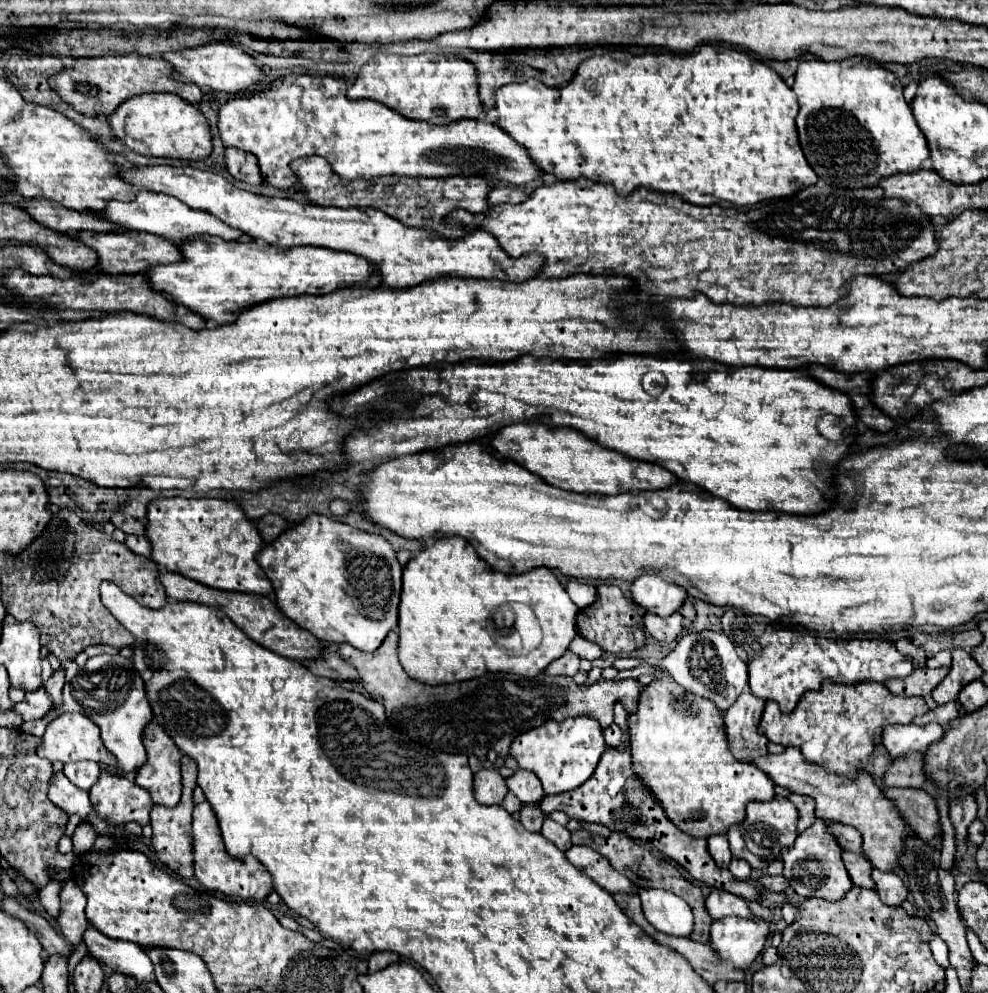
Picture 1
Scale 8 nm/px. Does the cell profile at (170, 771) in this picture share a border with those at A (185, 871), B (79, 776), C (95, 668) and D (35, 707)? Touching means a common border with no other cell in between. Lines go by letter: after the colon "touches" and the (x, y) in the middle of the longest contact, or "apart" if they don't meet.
A: touches (181, 788)
B: apart
C: touches (143, 745)
D: apart

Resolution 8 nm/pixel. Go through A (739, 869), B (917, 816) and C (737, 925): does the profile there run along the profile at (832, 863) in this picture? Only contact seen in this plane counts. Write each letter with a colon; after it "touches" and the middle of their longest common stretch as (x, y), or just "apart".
A: apart
B: apart
C: apart

